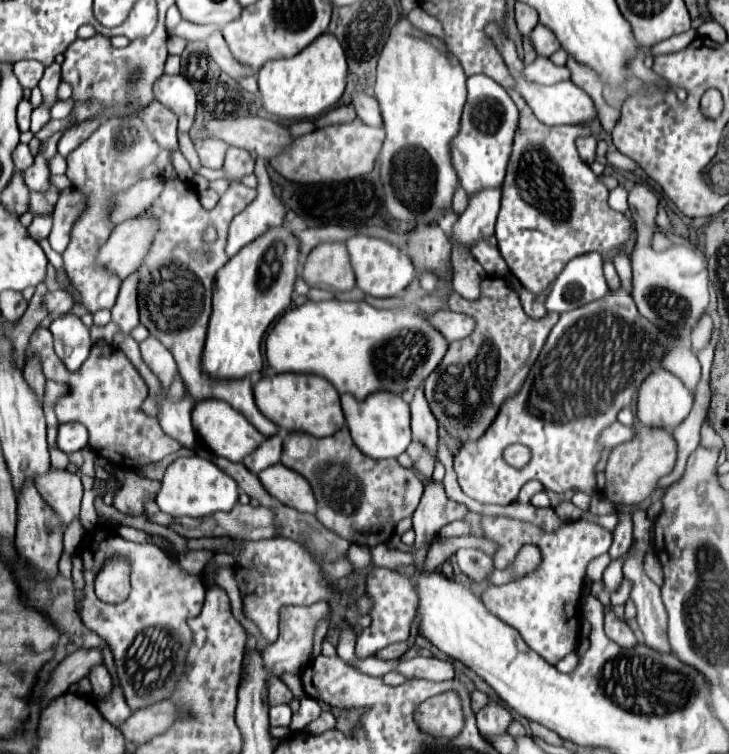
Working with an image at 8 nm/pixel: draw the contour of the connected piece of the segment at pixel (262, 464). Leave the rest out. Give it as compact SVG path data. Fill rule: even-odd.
M272 436L272 438L266 438L264 444L252 452L252 456L246 456L244 458L244 466L258 474L274 464L280 462L280 456L282 456L282 436Z

